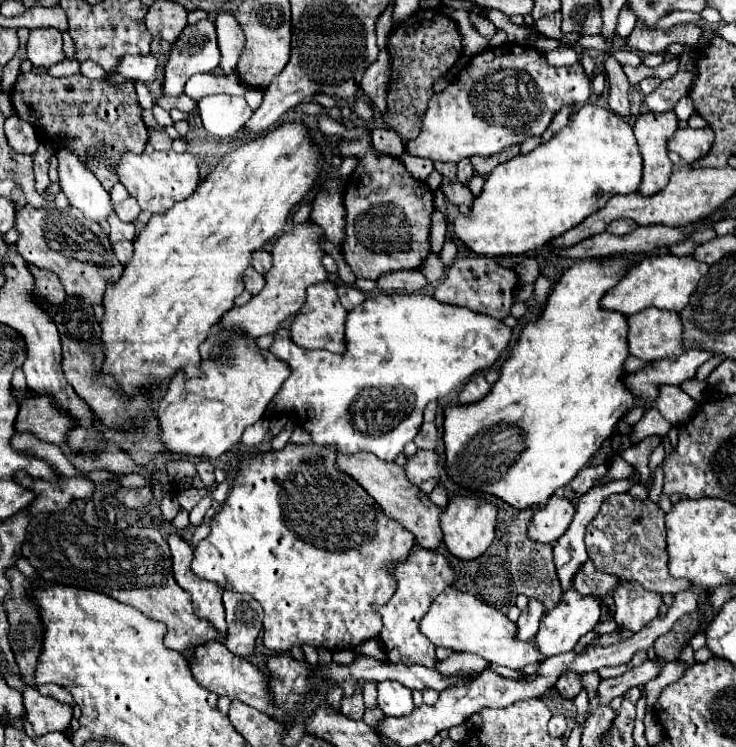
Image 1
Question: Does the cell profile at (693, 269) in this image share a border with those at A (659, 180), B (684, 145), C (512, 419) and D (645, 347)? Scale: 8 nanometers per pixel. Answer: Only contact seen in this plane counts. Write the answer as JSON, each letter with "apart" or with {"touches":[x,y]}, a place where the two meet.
{"A":"apart","B":"apart","C":{"touches":[606,292]},"D":{"touches":[654,307]}}

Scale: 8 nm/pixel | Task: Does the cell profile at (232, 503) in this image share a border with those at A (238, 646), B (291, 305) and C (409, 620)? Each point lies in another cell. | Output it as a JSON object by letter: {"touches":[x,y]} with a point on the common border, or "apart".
{"A":{"touches":[253,598]},"B":"apart","C":{"touches":[393,593]}}

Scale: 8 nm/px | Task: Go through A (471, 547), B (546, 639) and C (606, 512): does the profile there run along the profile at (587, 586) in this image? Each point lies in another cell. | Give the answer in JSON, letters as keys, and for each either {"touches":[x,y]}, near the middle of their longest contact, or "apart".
{"A":"apart","B":{"touches":[586,596]},"C":{"touches":[603,571]}}

